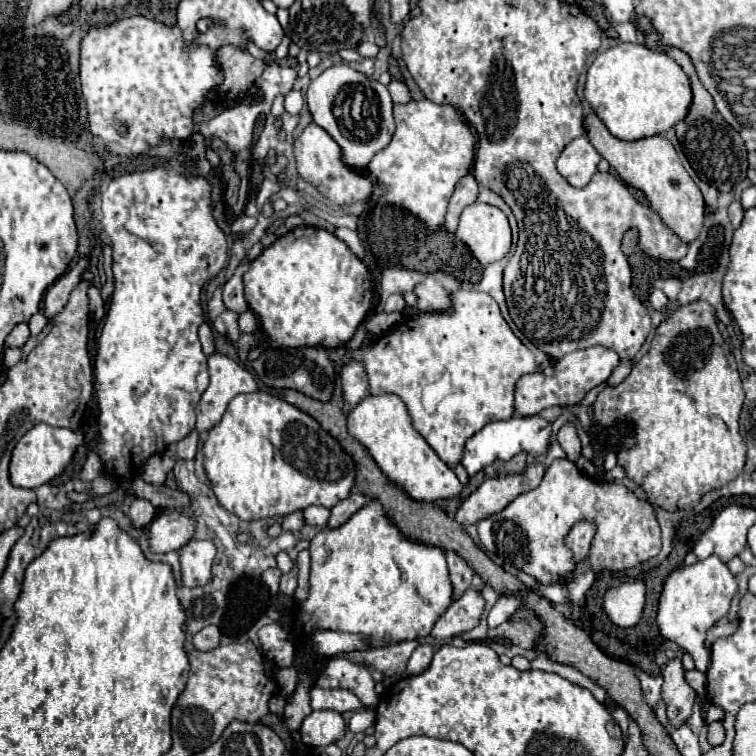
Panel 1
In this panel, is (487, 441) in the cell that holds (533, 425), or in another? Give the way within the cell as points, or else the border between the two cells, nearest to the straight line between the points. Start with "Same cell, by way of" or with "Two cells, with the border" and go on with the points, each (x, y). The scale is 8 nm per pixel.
Same cell, by way of (507, 438)

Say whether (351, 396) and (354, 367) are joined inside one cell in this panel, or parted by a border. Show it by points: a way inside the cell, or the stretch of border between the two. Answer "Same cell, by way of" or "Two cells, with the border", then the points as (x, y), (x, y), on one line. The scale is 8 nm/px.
Same cell, by way of (350, 389)

